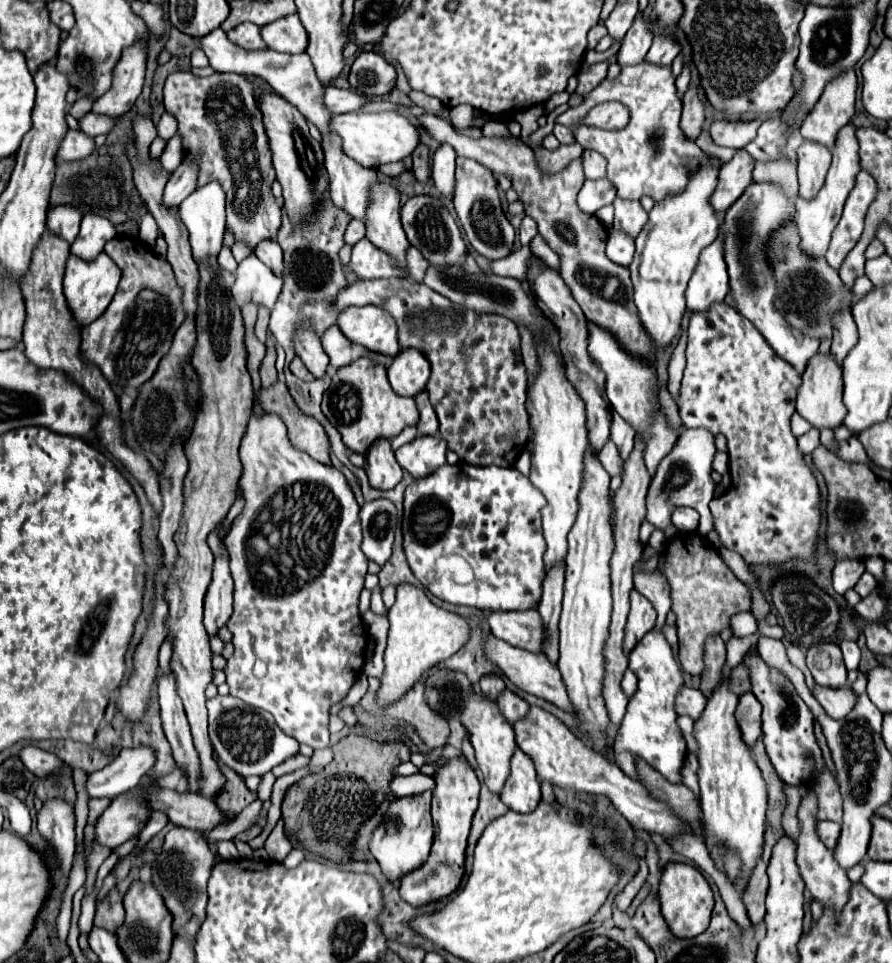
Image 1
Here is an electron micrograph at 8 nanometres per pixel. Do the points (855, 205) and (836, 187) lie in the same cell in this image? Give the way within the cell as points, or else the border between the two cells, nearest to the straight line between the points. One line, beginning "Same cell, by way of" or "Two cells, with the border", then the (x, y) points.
Two cells, with the border (825, 259), (826, 252), (832, 241), (832, 234), (842, 217), (846, 200), (852, 188), (854, 188), (856, 176), (861, 169)

